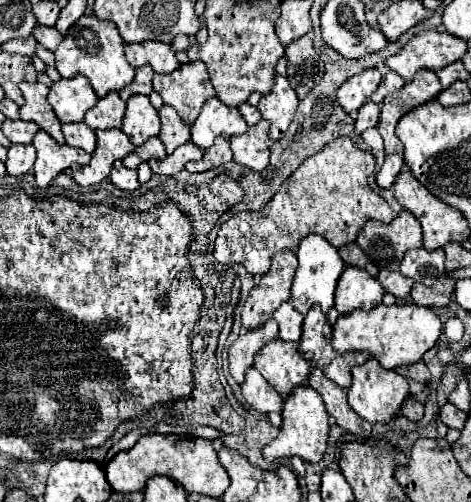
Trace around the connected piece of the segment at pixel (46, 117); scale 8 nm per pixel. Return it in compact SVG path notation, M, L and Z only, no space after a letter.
M19 83L19 89L25 97L25 105L21 107L21 119L37 123L43 131L47 131L57 143L65 143L61 133L61 123L55 117L51 105L47 103L49 87L41 83Z

